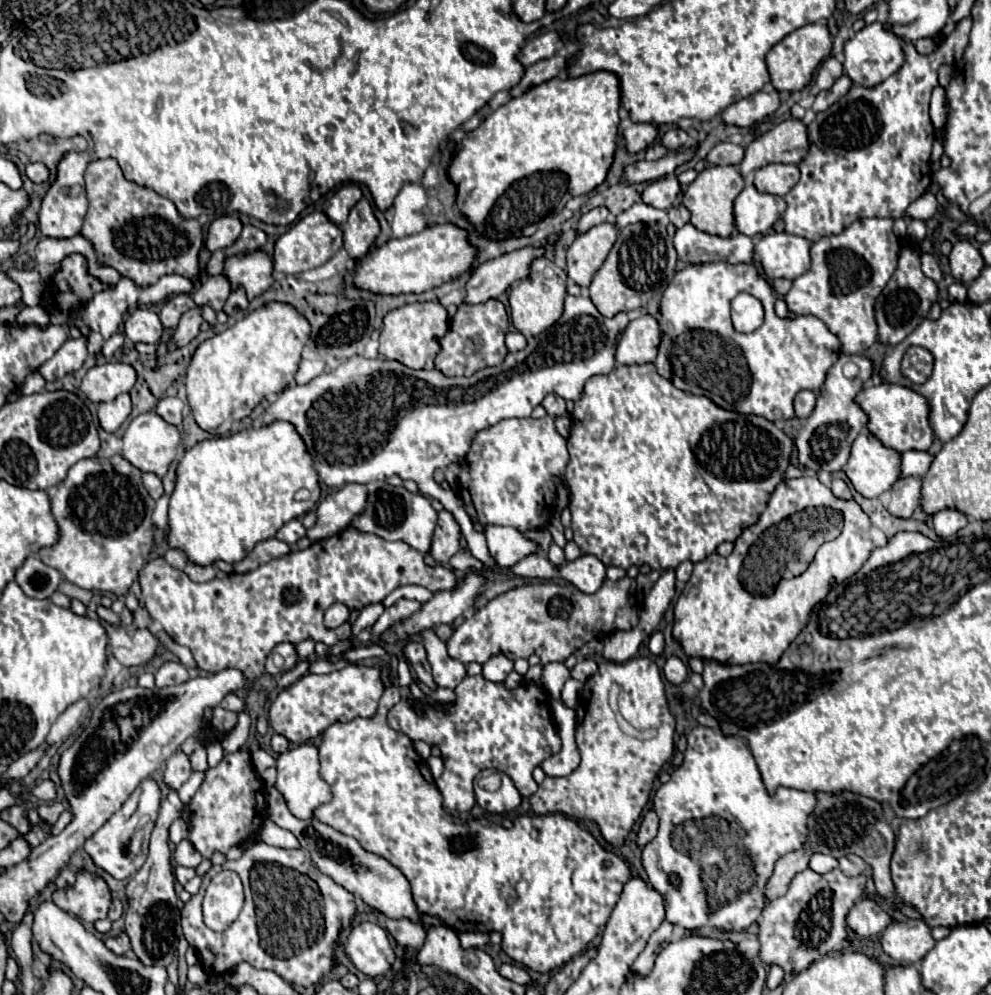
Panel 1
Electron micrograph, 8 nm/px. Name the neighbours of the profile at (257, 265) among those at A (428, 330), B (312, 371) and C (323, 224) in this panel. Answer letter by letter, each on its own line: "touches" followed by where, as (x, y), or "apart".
A: apart
B: apart
C: touches (273, 262)

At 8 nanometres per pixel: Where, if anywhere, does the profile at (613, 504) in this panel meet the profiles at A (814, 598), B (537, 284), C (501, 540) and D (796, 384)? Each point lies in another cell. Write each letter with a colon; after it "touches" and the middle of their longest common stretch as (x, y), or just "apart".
A: touches (761, 513)
B: apart
C: apart
D: touches (730, 410)

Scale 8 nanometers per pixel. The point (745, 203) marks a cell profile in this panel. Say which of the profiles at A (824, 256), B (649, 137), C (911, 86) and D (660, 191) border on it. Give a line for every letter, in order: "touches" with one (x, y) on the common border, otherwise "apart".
A: apart
B: apart
C: touches (785, 207)
D: apart

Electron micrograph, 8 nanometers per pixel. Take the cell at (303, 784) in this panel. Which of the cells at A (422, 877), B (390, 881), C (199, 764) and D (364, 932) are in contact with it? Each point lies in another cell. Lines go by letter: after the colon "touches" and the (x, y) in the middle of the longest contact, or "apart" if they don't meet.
A: touches (324, 781)
B: touches (288, 806)
C: apart
D: apart

